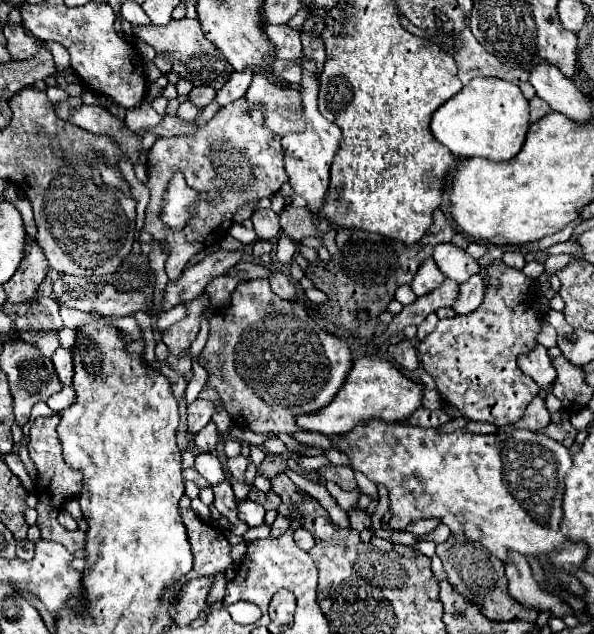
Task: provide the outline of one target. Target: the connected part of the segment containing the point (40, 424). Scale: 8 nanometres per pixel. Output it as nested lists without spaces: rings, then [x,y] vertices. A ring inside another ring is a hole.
[[[52,415],[52,417],[38,417],[30,429],[30,443],[28,443],[28,453],[30,453],[30,459],[34,461],[36,469],[38,469],[38,477],[36,477],[36,485],[34,485],[34,491],[38,495],[38,505],[36,505],[36,511],[38,511],[38,529],[40,529],[40,535],[42,539],[46,541],[58,541],[62,543],[70,553],[82,549],[86,544],[86,532],[75,530],[66,531],[64,527],[60,527],[60,523],[56,521],[56,515],[58,511],[62,509],[62,505],[68,501],[68,499],[74,499],[74,495],[80,493],[80,487],[82,487],[82,479],[80,479],[80,473],[78,471],[72,471],[66,463],[64,463],[64,457],[62,457],[62,445],[60,445],[60,439],[58,439],[58,433],[56,433],[56,427],[60,423],[60,415]]]

